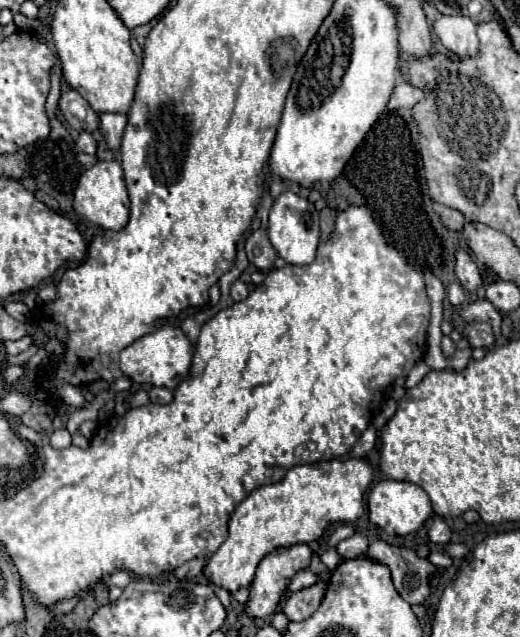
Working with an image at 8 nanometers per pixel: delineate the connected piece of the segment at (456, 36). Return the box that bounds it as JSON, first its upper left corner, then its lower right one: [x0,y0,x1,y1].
[433,16,479,56]

